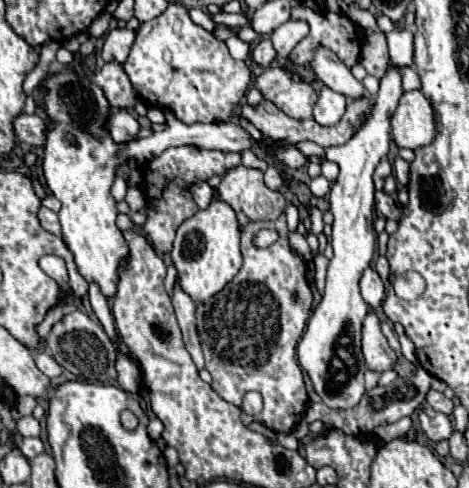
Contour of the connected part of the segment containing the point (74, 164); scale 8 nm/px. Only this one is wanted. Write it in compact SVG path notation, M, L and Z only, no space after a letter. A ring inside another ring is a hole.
M64 68L62 72L50 74L44 80L44 88L46 94L44 94L42 108L48 116L50 126L46 132L42 170L50 192L62 202L62 208L58 212L62 224L62 238L74 254L80 274L88 282L96 282L102 288L102 294L110 298L116 294L118 262L128 254L126 242L122 240L122 232L116 226L118 210L110 194L116 172L128 160L138 160L140 164L146 164L170 146L188 144L208 150L240 152L242 148L250 148L254 140L244 128L230 122L184 124L176 120L174 114L166 114L166 122L168 122L166 130L156 132L150 138L118 144L112 140L106 128L106 122L112 116L112 106L108 104L102 88L96 86L88 74L78 74L72 68ZM80 80L82 80L82 90L80 90Z

